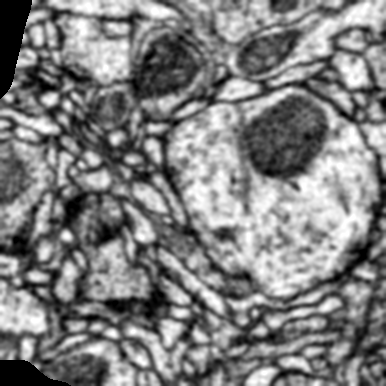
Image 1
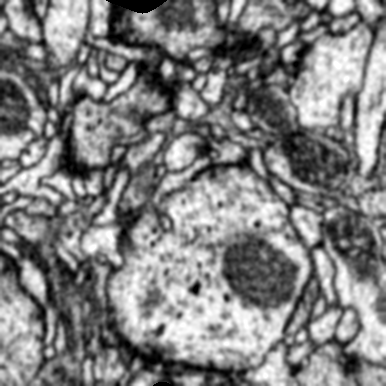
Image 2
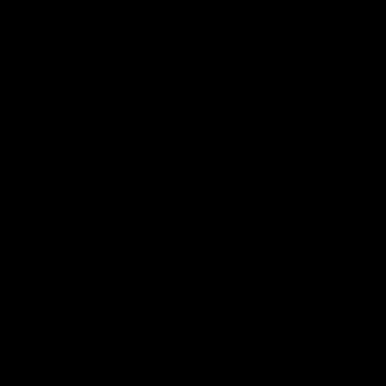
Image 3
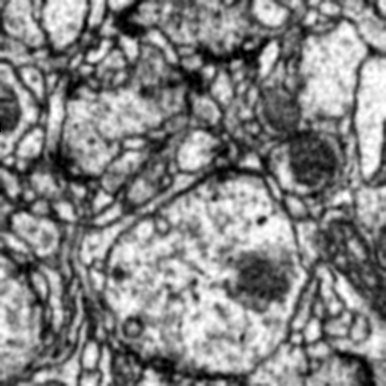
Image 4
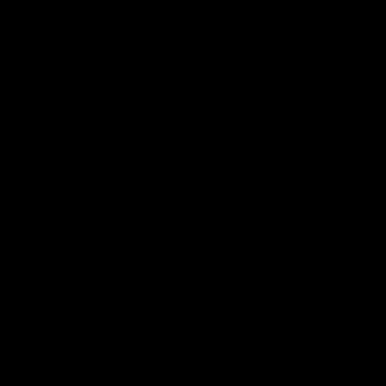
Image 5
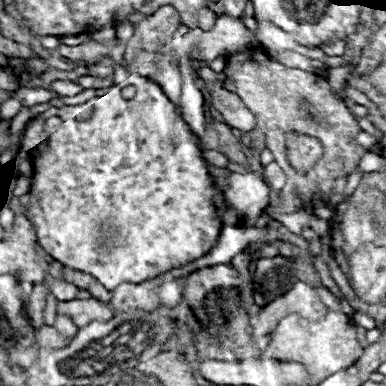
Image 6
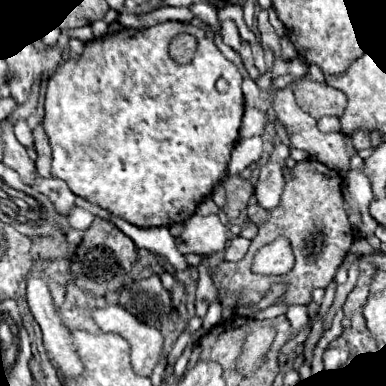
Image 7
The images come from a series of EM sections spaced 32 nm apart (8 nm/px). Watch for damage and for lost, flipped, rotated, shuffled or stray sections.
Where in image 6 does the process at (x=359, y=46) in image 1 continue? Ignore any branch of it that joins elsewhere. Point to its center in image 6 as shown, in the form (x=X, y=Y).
(x=50, y=338)

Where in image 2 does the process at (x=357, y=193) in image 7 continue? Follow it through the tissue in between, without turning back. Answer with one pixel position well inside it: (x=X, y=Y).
(x=36, y=152)

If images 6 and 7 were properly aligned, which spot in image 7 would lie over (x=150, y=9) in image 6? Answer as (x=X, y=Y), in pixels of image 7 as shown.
(x=330, y=81)

